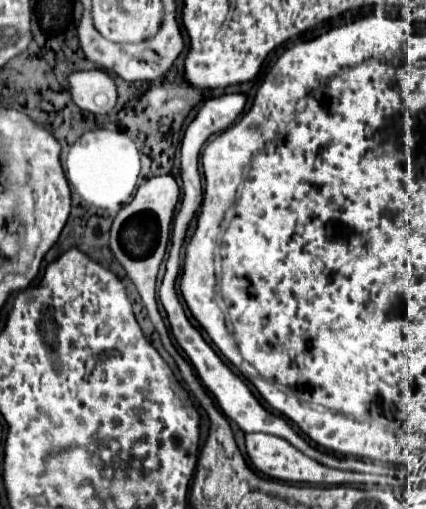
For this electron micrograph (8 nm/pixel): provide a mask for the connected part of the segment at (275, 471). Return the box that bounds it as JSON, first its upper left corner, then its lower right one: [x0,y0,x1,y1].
[246,433,400,485]

